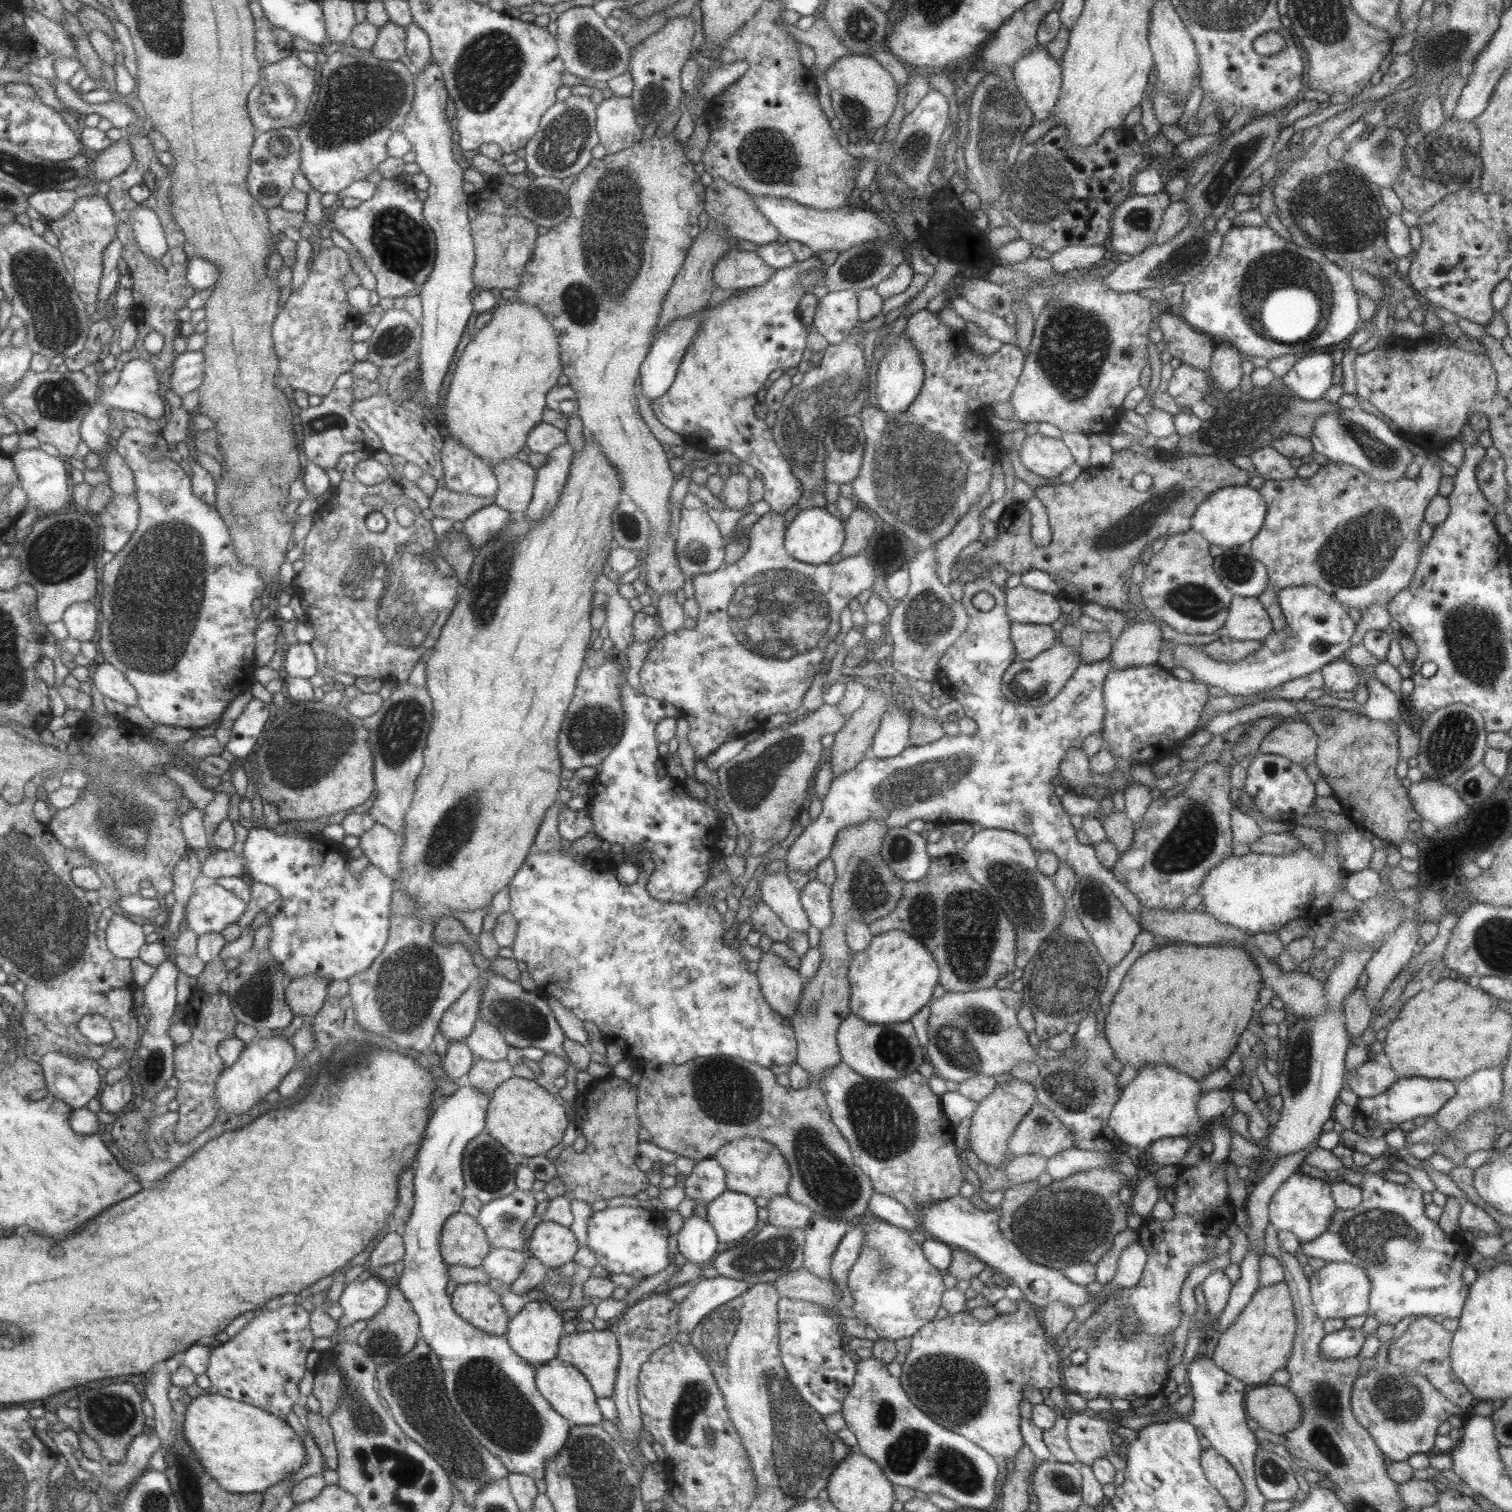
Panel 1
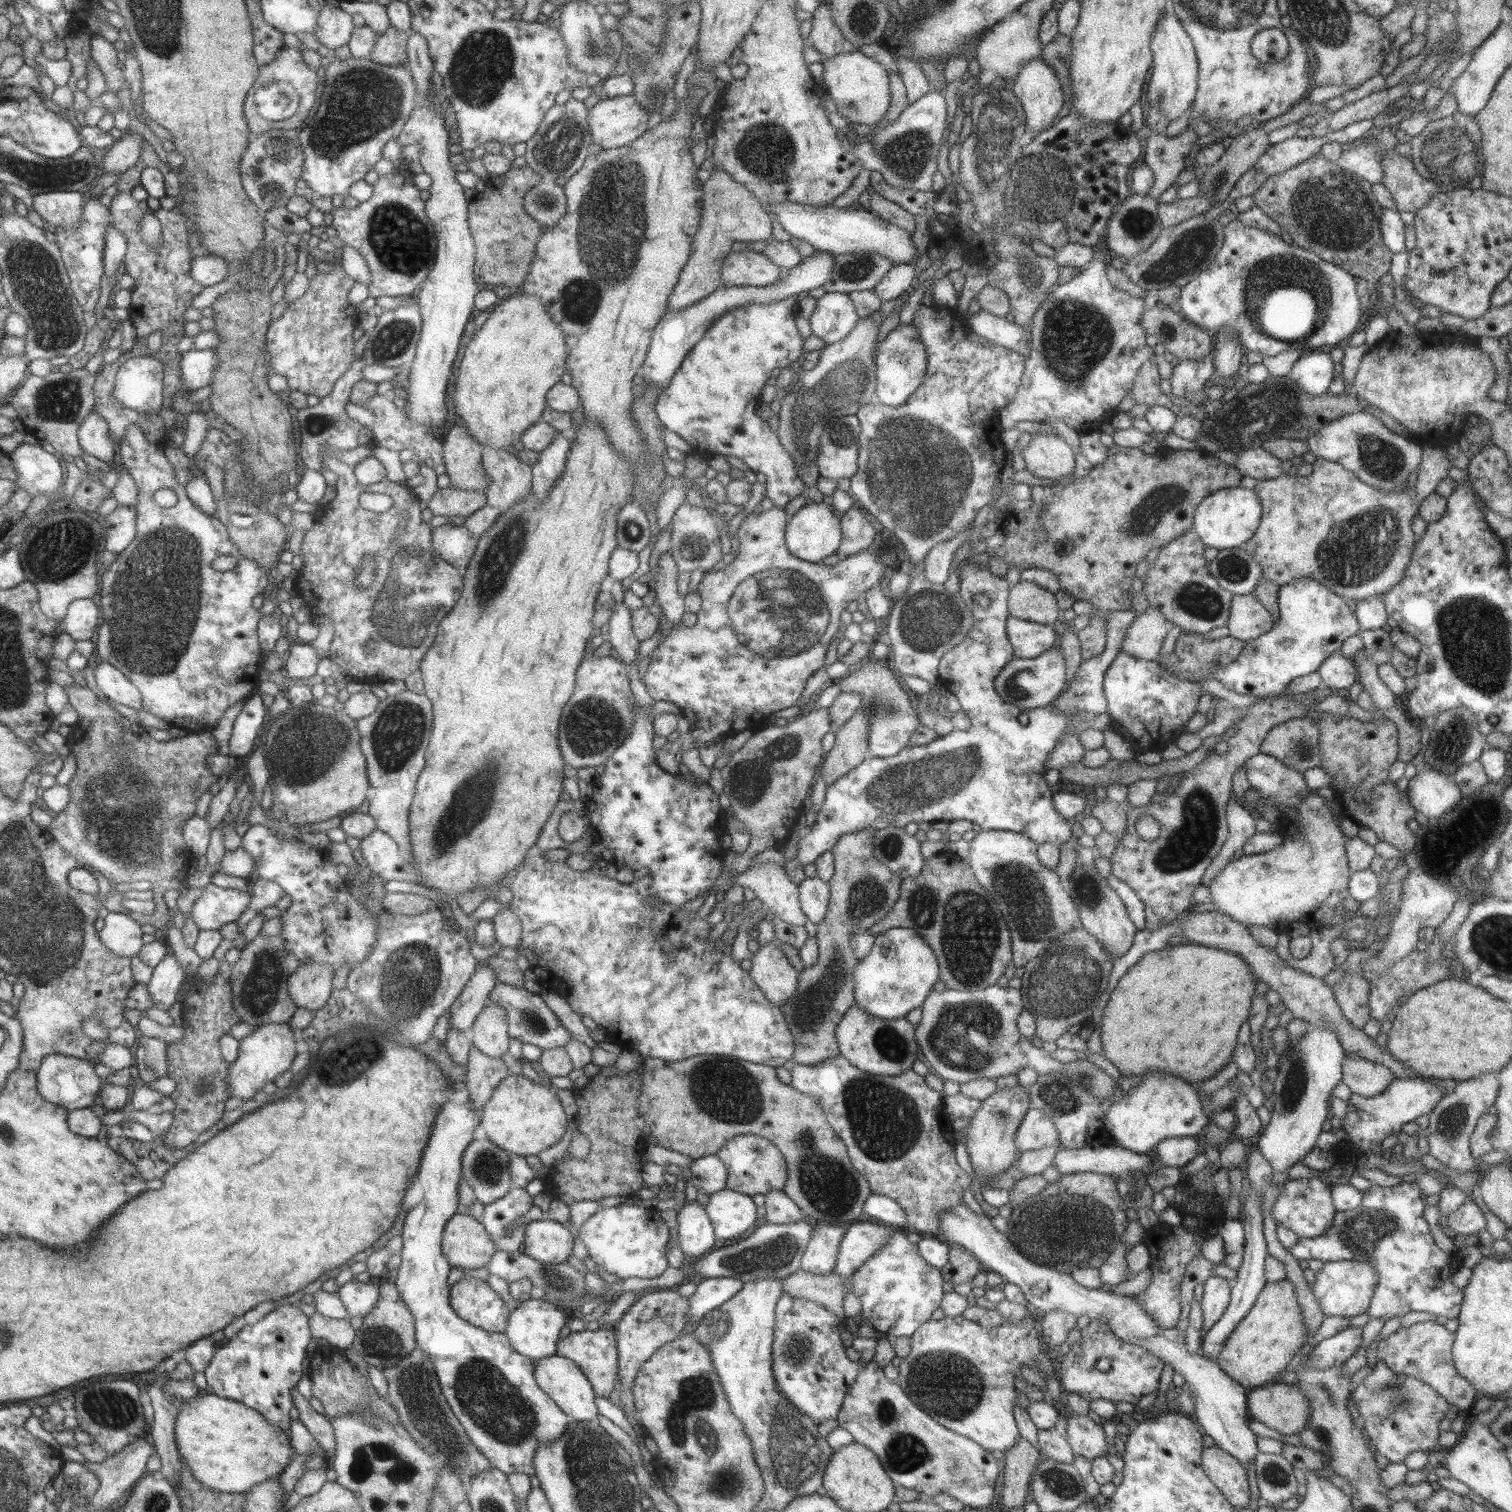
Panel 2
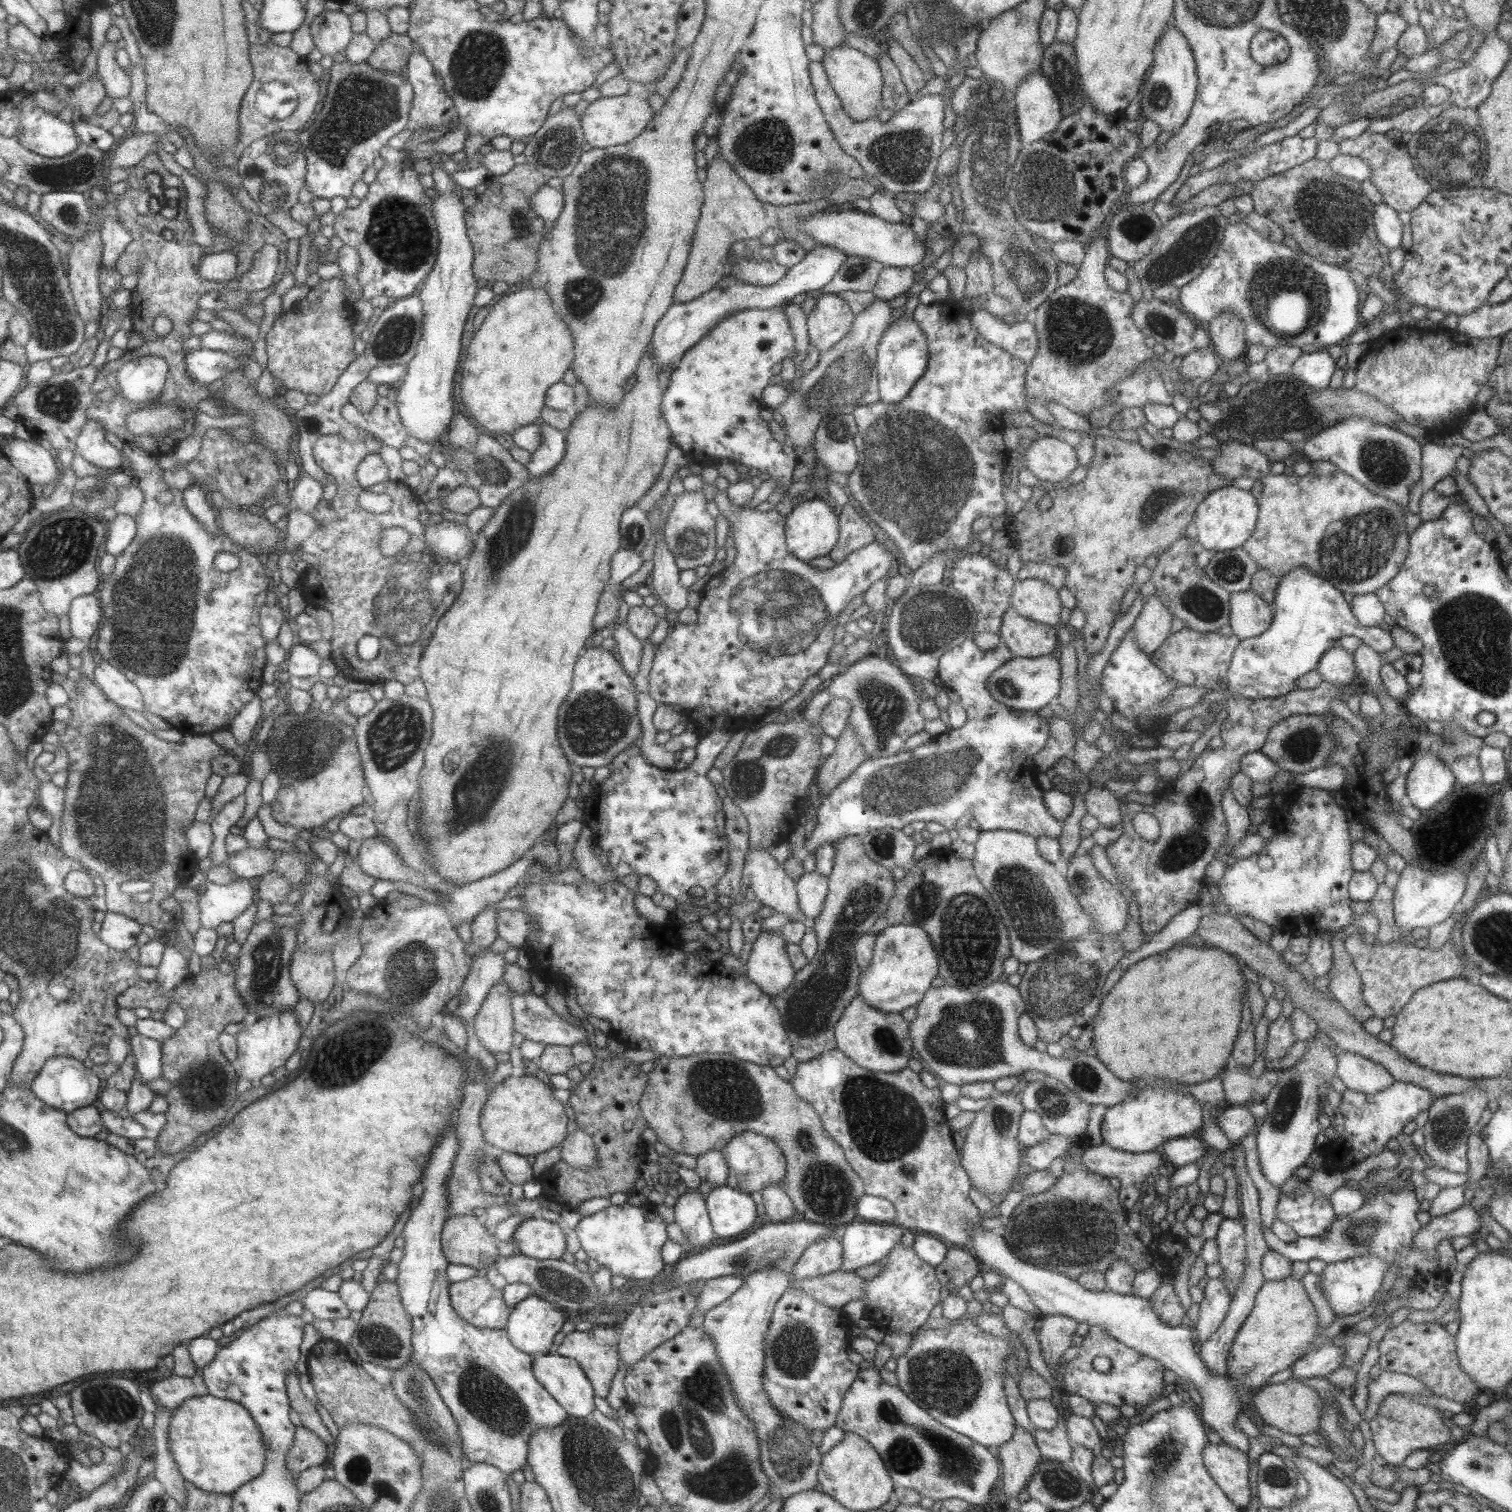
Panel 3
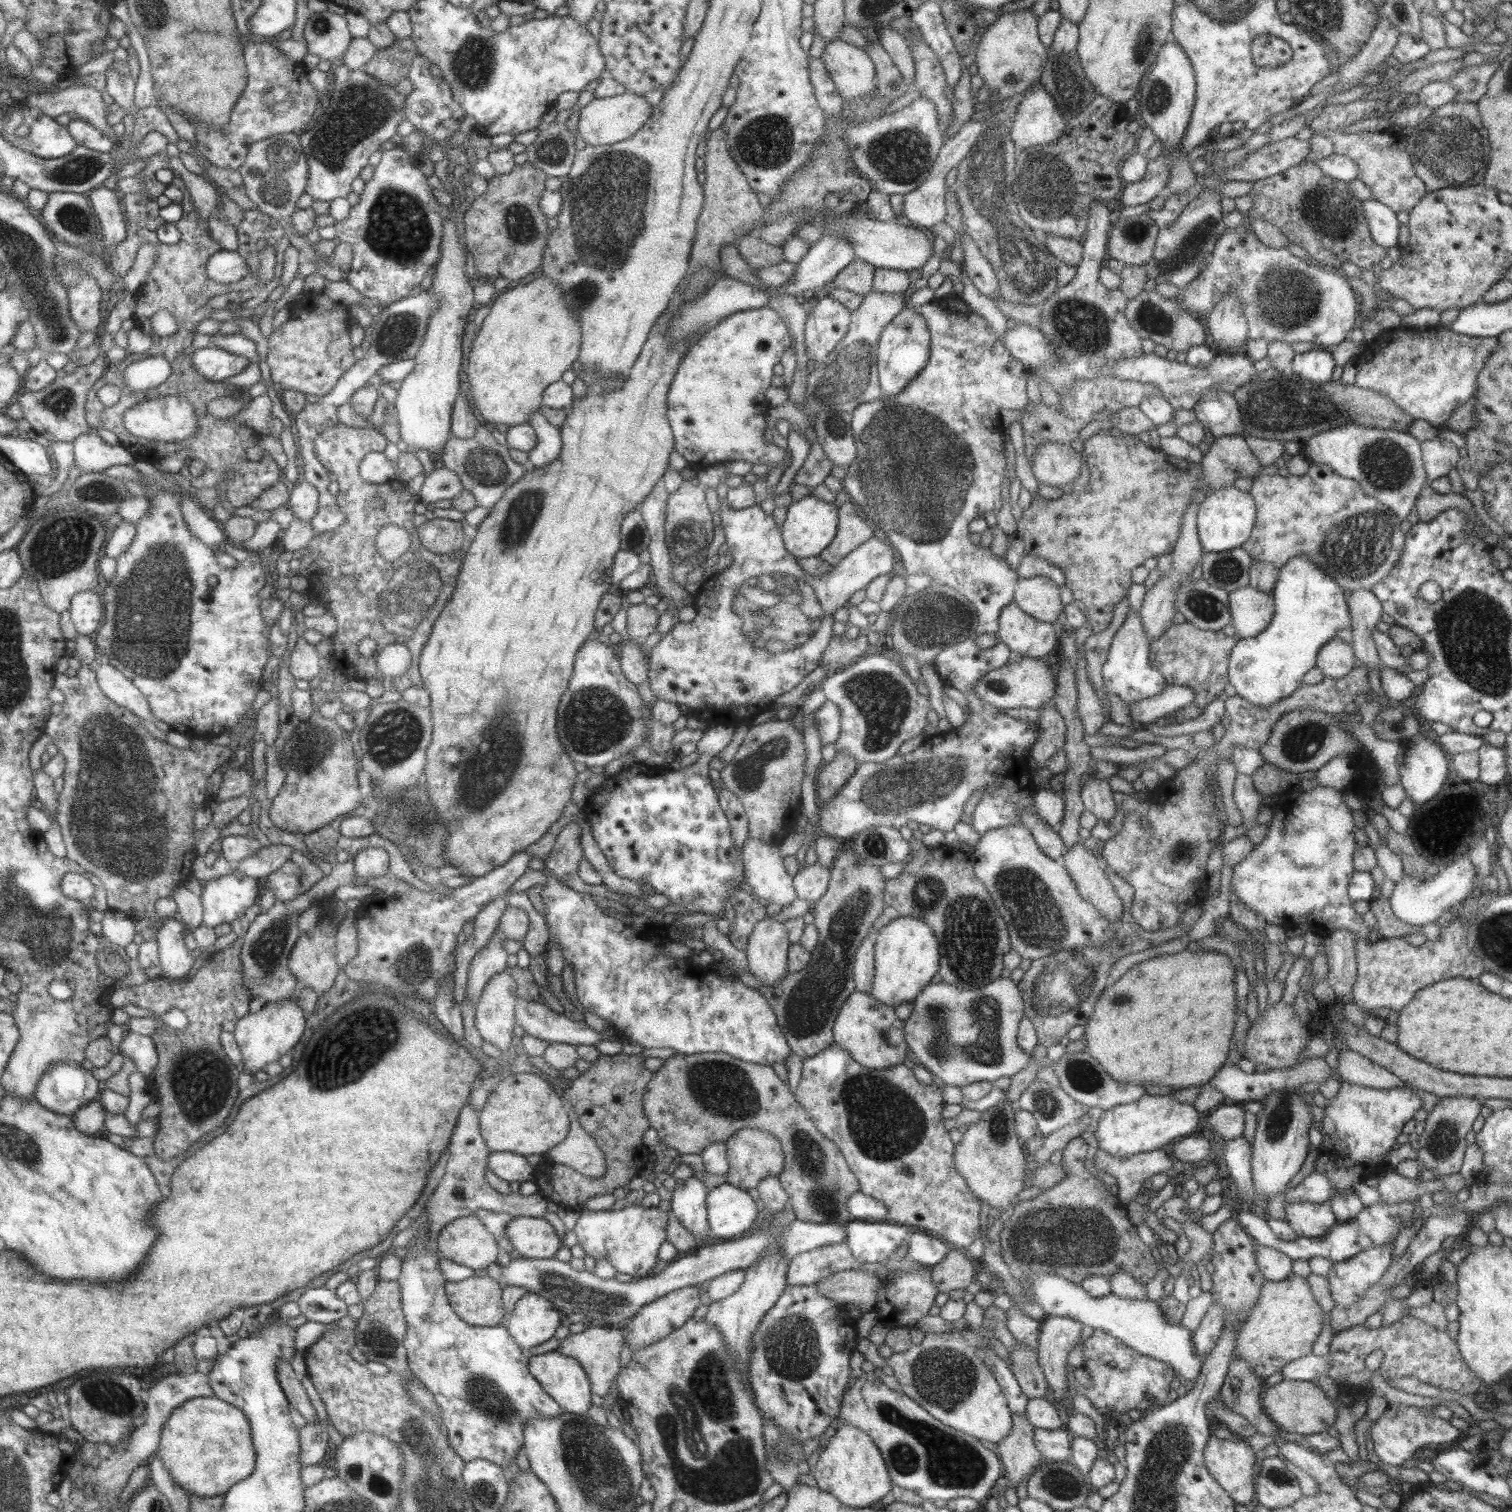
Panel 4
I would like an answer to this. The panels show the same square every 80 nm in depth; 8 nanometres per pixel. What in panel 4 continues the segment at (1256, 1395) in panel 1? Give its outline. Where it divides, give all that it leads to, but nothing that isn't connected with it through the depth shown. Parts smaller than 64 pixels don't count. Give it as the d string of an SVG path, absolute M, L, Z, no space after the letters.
M1283 1379L1279 1384L1266 1386L1261 1394L1261 1408L1267 1414L1267 1418L1271 1418L1271 1422L1277 1427L1305 1436L1316 1432L1330 1435L1335 1423L1335 1415L1337 1415L1335 1402L1329 1400L1315 1382L1311 1381Z

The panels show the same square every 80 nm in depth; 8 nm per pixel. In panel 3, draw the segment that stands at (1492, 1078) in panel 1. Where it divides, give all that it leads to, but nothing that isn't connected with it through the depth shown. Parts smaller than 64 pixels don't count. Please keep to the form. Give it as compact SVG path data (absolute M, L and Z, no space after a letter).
M1470 1088L1469 1092L1463 1094L1452 1094L1434 1097L1428 1106L1428 1117L1422 1126L1424 1136L1423 1150L1433 1166L1443 1168L1449 1172L1466 1173L1467 1157L1467 1136L1477 1131L1477 1120L1481 1118L1481 1112L1487 1108L1488 1098L1478 1088Z

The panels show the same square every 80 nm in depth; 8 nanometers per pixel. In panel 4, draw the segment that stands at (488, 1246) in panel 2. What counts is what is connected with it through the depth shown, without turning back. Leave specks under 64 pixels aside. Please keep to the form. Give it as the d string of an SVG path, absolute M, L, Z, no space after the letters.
M471 1214L445 1224L439 1231L436 1244L438 1254L452 1260L455 1264L462 1264L477 1272L479 1269L486 1269L487 1266L495 1263L500 1251L496 1241L496 1234L488 1228L485 1220L480 1220L474 1214Z

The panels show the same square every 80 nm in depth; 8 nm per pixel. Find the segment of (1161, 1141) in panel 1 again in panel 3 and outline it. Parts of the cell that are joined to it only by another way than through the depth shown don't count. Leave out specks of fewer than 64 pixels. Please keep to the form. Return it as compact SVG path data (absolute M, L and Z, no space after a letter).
M1192 1136L1169 1139L1161 1145L1161 1148L1160 1154L1164 1160L1178 1167L1200 1162L1210 1151L1202 1139Z

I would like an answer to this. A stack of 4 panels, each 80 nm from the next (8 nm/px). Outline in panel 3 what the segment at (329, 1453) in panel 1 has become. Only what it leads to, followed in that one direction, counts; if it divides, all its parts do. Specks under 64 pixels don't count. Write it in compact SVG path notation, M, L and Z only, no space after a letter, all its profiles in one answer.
M291 1373L290 1379L287 1380L287 1391L291 1400L292 1408L300 1416L302 1424L309 1430L313 1430L325 1444L336 1444L337 1439L331 1436L329 1428L323 1424L315 1404L305 1396L301 1387L301 1380L295 1373Z

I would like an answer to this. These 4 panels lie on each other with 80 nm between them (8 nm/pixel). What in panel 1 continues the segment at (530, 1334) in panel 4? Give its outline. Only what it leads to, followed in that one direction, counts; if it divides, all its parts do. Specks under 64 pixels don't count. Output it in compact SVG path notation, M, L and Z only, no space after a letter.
M529 1301L507 1323L506 1336L508 1345L517 1356L526 1360L531 1367L543 1364L556 1356L558 1340L563 1334L563 1319L559 1310L554 1309L547 1301Z

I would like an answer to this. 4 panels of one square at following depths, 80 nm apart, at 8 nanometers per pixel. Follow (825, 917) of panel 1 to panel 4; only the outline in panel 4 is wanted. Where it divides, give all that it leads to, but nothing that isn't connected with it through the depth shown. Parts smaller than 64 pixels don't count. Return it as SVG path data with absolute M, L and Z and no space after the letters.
M813 863L803 866L792 876L796 898L808 903L809 910L827 890L830 868Z

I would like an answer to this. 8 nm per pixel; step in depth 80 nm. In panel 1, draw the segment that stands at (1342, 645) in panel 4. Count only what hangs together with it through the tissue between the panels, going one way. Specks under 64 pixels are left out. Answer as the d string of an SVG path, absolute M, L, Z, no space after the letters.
M1345 657L1333 659L1320 668L1324 689L1337 696L1350 696L1359 680L1358 668Z

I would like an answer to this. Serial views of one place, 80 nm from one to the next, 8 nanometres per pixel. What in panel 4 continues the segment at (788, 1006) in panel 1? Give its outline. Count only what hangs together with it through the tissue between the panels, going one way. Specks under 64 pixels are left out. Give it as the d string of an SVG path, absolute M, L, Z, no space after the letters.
M763 914L762 920L753 926L753 932L749 934L745 948L749 974L762 982L763 985L771 987L781 982L777 981L779 978L787 976L787 954L790 945L784 926L775 919L775 916Z

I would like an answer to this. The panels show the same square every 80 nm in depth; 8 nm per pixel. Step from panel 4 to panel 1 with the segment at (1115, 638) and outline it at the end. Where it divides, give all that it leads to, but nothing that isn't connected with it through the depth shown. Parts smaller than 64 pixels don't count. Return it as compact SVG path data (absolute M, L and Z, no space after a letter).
M1157 663L1145 666L1133 665L1121 670L1109 669L1102 684L1105 712L1099 731L1104 740L1103 749L1108 750L1114 758L1121 757L1130 763L1150 764L1169 756L1185 738L1197 730L1201 708L1209 697L1206 686L1204 682L1197 680L1179 680Z

